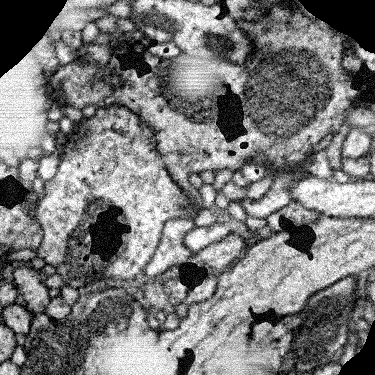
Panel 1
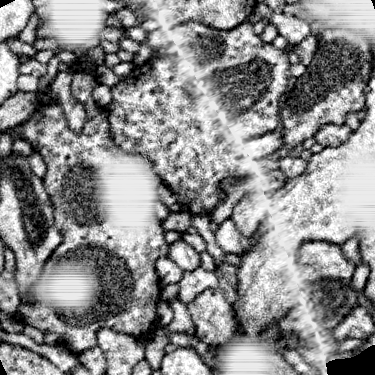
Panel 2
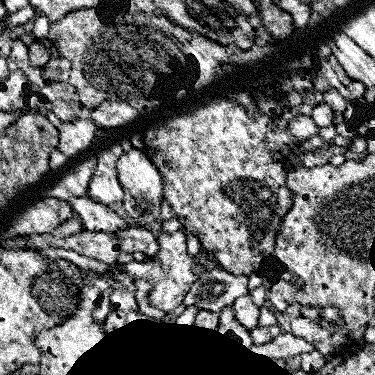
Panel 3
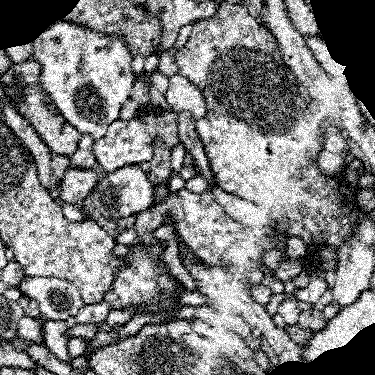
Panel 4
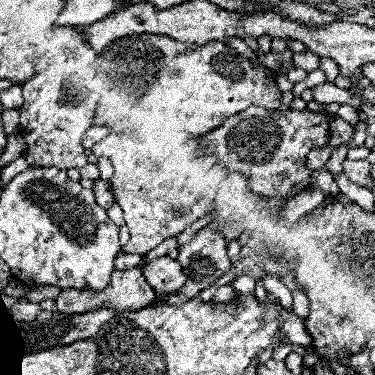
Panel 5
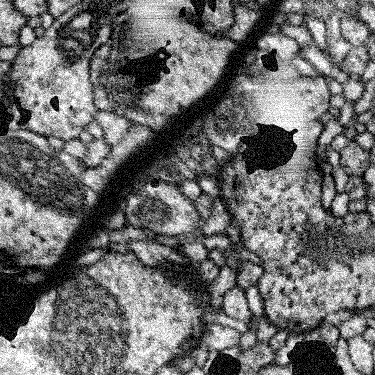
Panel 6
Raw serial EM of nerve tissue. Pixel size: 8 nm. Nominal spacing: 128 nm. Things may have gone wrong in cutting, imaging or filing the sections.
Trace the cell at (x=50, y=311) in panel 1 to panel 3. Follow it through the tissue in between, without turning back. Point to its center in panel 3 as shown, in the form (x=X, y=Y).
(x=207, y=322)

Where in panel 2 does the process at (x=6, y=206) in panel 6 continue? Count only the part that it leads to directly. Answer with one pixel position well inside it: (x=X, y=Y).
(x=230, y=239)

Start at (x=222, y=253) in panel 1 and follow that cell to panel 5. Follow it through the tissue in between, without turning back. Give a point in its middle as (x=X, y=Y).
(x=205, y=259)

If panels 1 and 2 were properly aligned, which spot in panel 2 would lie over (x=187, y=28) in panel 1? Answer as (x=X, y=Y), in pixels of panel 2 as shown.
(x=20, y=186)

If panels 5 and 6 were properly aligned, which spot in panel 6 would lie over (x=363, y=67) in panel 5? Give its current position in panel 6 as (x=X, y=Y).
(x=342, y=44)

